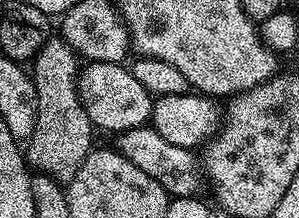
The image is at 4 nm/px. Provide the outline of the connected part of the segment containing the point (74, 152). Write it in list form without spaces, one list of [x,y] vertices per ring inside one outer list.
[[[52,37],[36,54],[30,67],[38,93],[38,121],[34,133],[26,140],[26,162],[33,172],[50,175],[61,185],[72,180],[74,173],[82,169],[82,161],[86,161],[94,149],[94,128],[86,109],[80,104],[76,63],[78,56],[72,46],[59,37]]]

